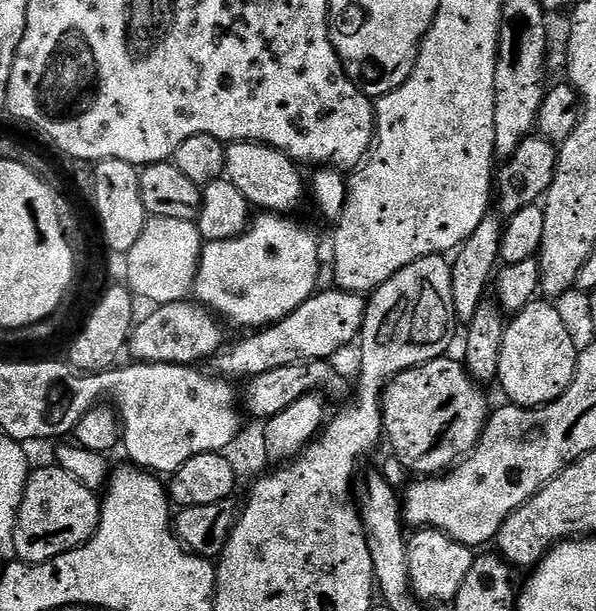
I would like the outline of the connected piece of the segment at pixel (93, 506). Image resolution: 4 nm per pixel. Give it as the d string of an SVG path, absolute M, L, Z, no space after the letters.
M56 466L34 467L25 483L23 502L17 515L17 560L23 564L42 564L54 560L59 554L67 554L86 544L95 534L100 521L101 500L98 493L87 490L87 486L71 478L67 470Z

